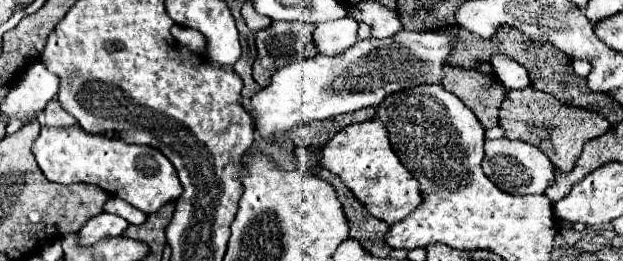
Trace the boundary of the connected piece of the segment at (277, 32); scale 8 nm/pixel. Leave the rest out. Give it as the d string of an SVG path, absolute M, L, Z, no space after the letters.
M273 22L269 28L259 30L255 36L257 58L253 64L253 80L263 88L265 84L269 84L271 74L279 66L285 66L303 58L313 58L317 54L317 48L313 42L313 30L315 30L315 24L307 24L307 22Z

